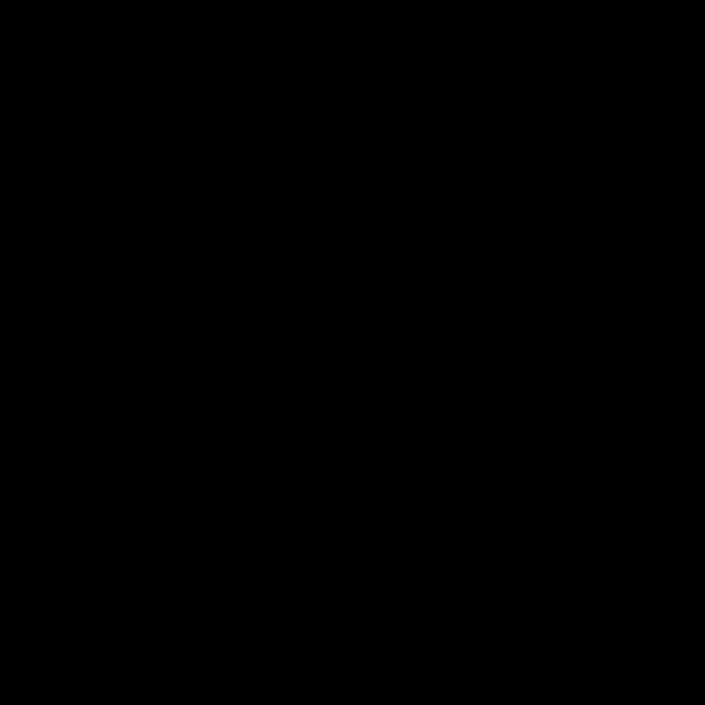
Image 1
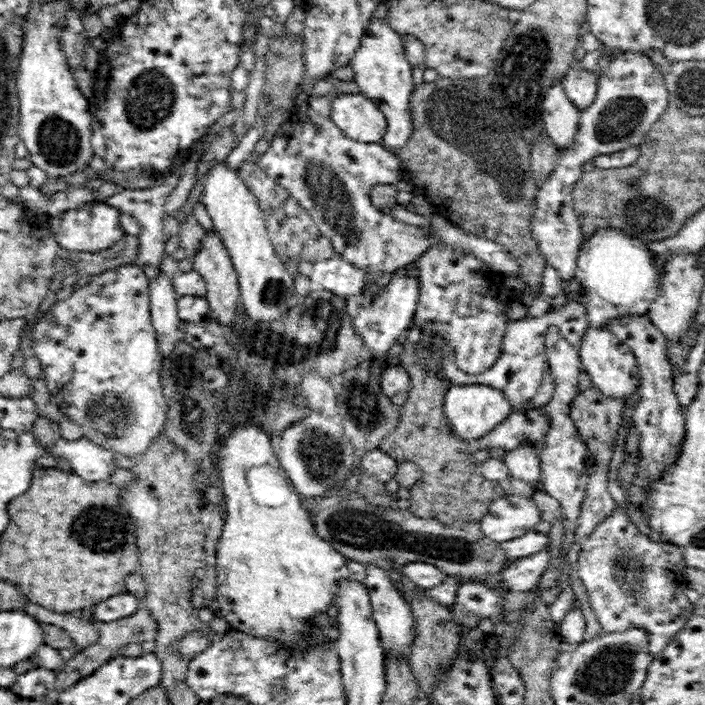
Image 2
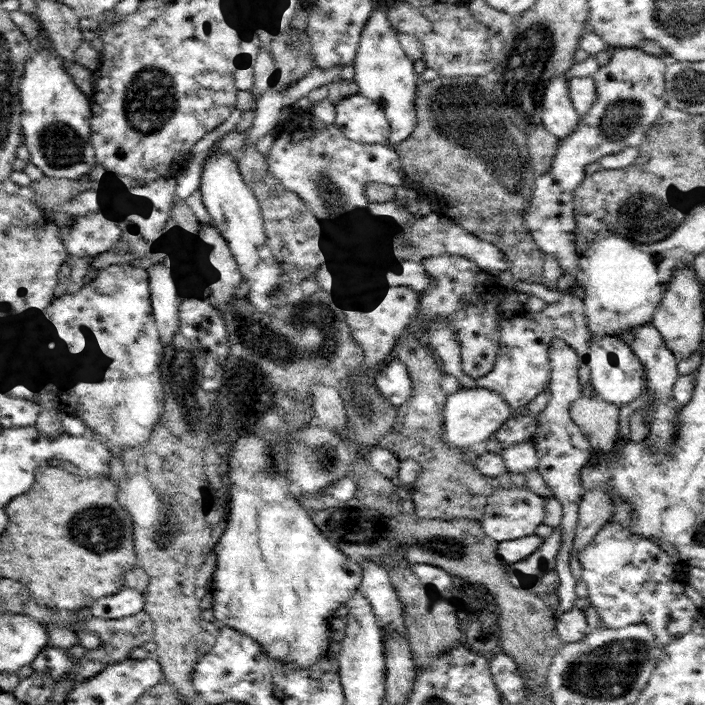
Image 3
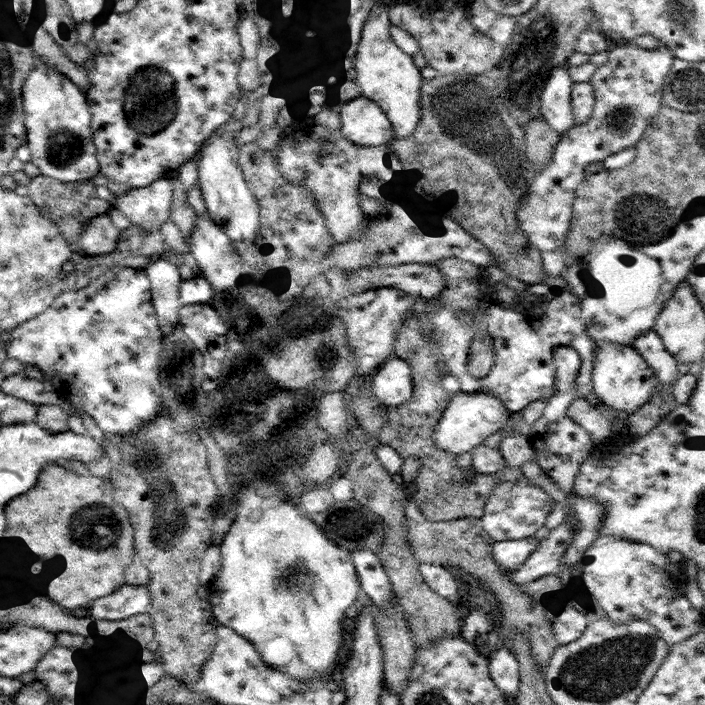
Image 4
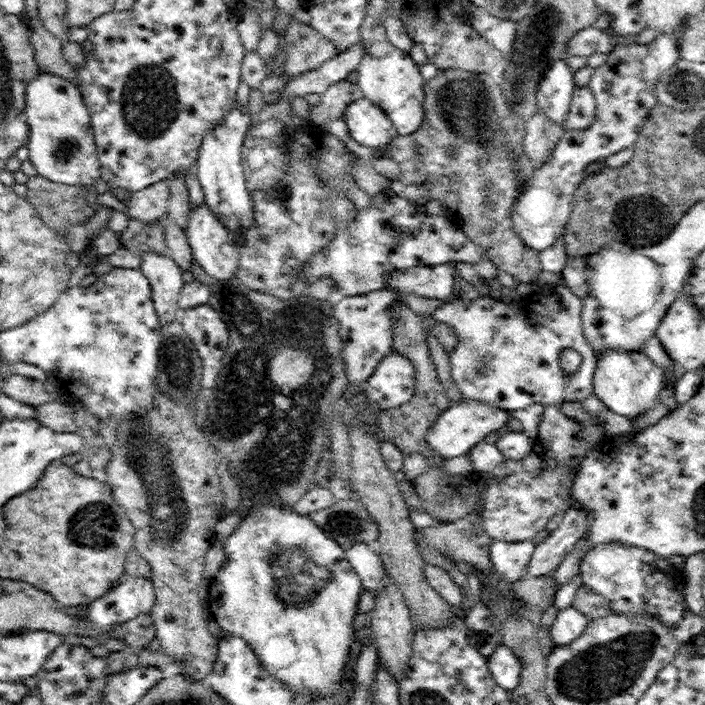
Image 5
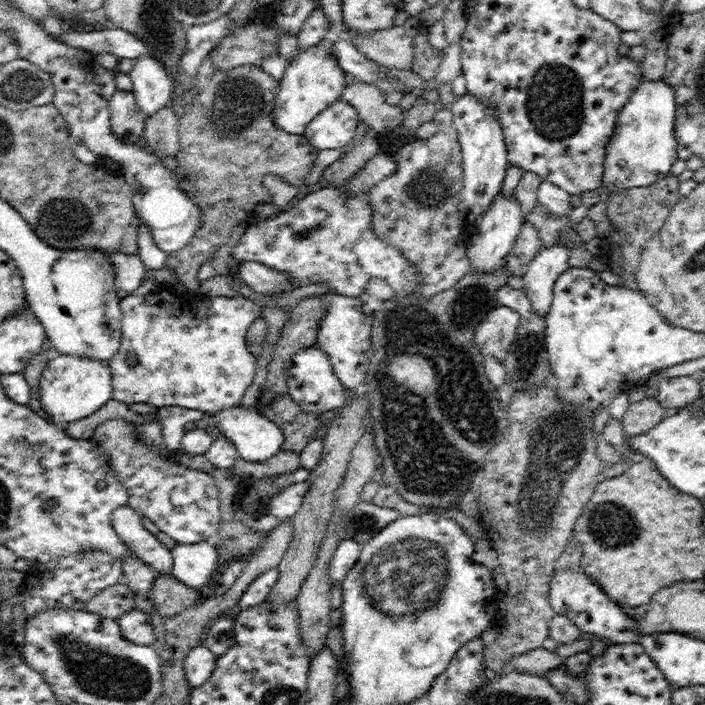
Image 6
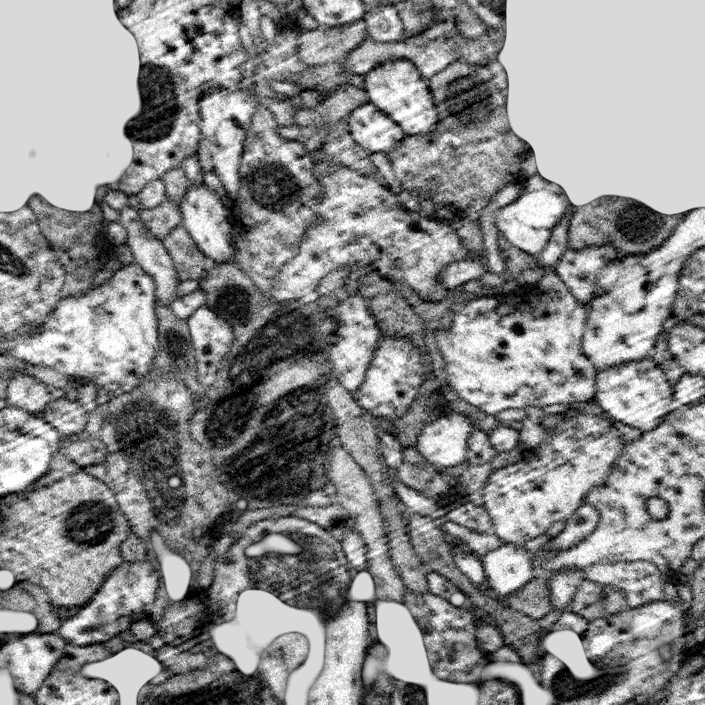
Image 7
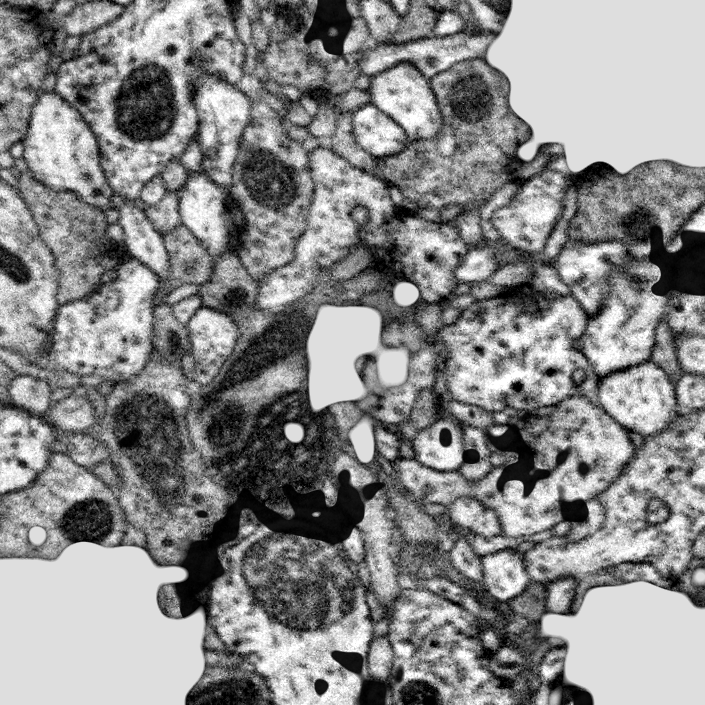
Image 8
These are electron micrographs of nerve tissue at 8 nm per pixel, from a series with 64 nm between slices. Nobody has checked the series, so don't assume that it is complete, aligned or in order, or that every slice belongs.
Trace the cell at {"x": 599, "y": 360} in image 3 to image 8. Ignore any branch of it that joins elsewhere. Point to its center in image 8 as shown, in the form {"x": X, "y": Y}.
{"x": 642, "y": 399}

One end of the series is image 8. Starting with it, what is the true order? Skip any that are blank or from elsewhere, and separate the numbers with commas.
8, 7, 6, 5, 4, 3, 2

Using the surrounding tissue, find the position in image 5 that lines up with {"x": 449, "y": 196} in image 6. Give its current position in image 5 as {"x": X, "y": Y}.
{"x": 255, "y": 196}

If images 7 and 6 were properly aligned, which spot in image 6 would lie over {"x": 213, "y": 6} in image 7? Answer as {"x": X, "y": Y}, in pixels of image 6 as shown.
{"x": 491, "y": 6}

